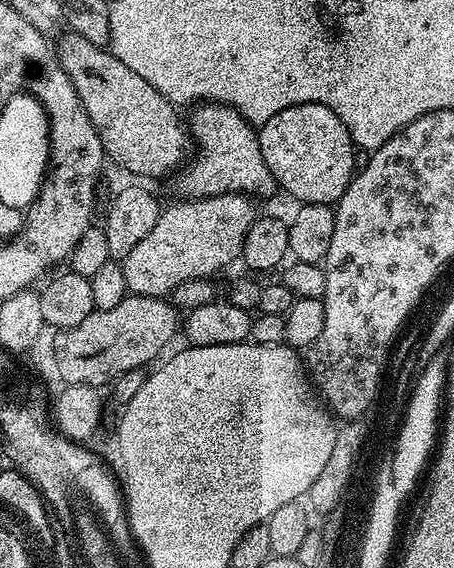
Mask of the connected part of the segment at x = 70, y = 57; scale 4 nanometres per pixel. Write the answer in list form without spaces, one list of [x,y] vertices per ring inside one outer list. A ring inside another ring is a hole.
[[[76,34],[63,36],[60,37],[61,45],[56,45],[55,48],[57,59],[71,78],[79,94],[79,102],[83,102],[83,110],[87,110],[87,118],[91,118],[99,138],[105,143],[106,157],[112,163],[114,160],[123,171],[134,172],[137,176],[165,176],[173,171],[176,173],[186,163],[191,152],[191,137],[186,121],[177,113],[180,111],[170,100],[163,98],[163,94],[155,90],[155,86],[143,82],[143,78],[139,78],[135,70],[123,66],[123,62],[119,62],[119,58],[115,58],[112,52],[87,42],[87,38]]]

